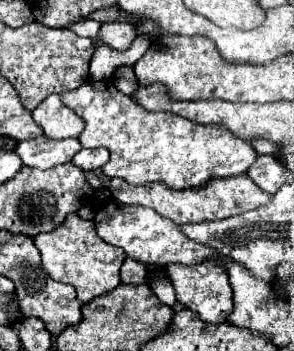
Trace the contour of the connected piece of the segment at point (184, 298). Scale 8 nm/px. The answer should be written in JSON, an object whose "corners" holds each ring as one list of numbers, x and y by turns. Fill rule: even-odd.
{"corners":[[205,260,201,264,191,266,173,263,167,265,167,273,170,281,177,292,177,300,199,314,199,318,207,324,219,324,219,322,227,322,231,310,233,310,233,292,229,286,229,278,227,272,223,268,223,264,215,262,215,260]]}

